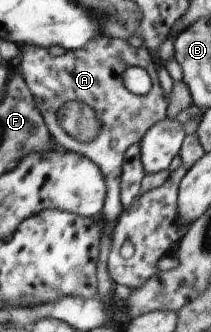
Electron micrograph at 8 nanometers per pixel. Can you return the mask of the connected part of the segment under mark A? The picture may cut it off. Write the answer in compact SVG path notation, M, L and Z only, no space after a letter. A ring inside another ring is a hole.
M98 36L90 40L84 48L68 50L57 57L51 57L47 48L21 46L19 49L20 75L26 81L34 98L34 104L42 115L56 147L87 156L98 165L104 176L108 190L106 190L102 212L98 217L98 222L102 227L102 238L100 238L100 254L98 254L96 264L98 281L96 296L104 304L115 306L115 299L113 299L115 282L108 272L108 255L112 250L113 226L125 209L120 202L119 183L125 150L133 144L140 144L144 134L166 117L167 99L162 92L156 67L150 58L150 52L144 46L134 48L128 44L127 40L110 37ZM130 66L140 66L150 75L152 88L148 94L132 94L126 88L122 74ZM68 102L84 102L97 112L98 120L102 122L102 130L92 142L78 142L58 124L58 110Z

